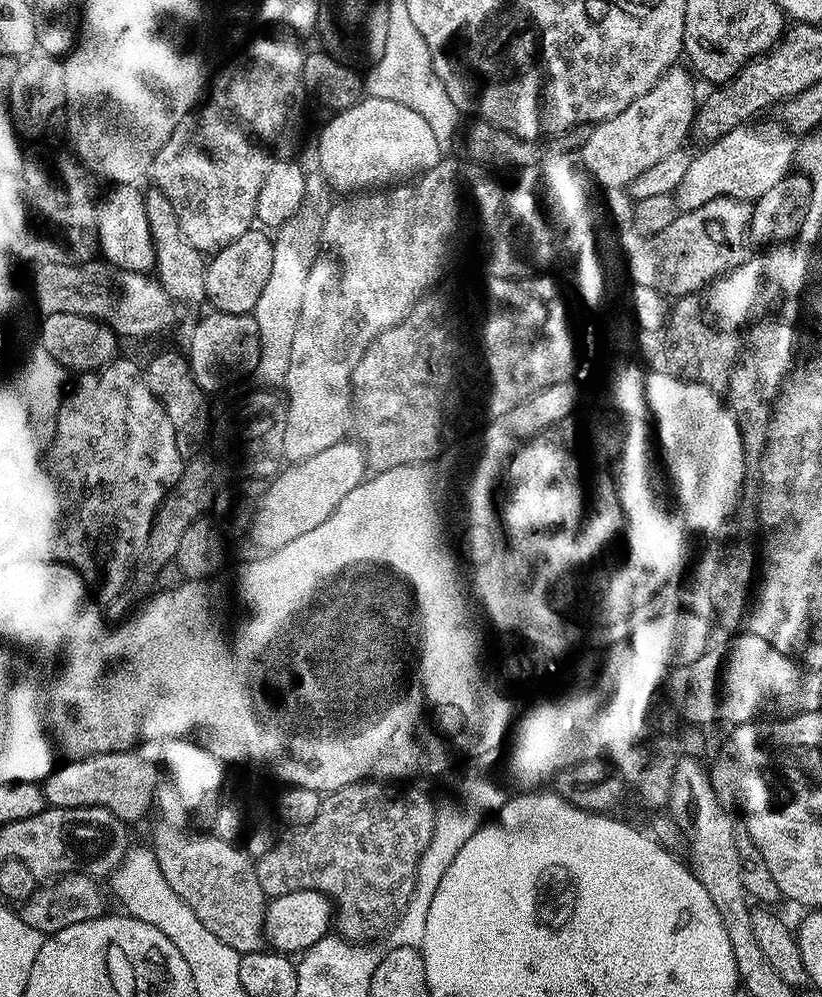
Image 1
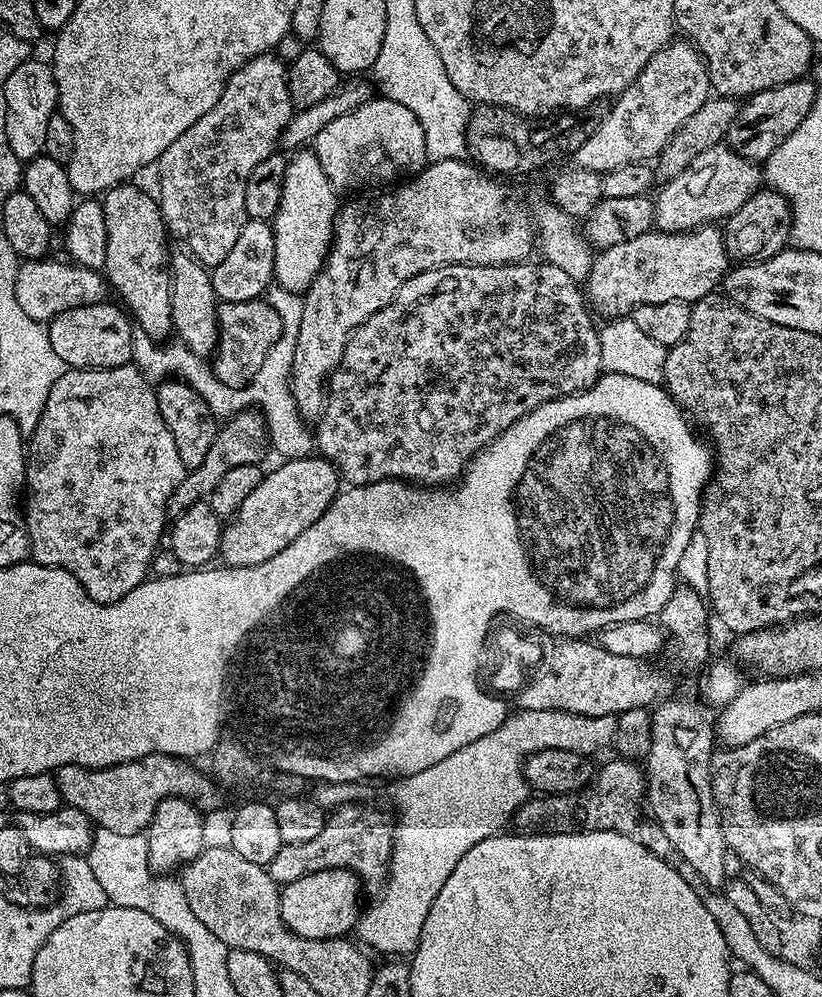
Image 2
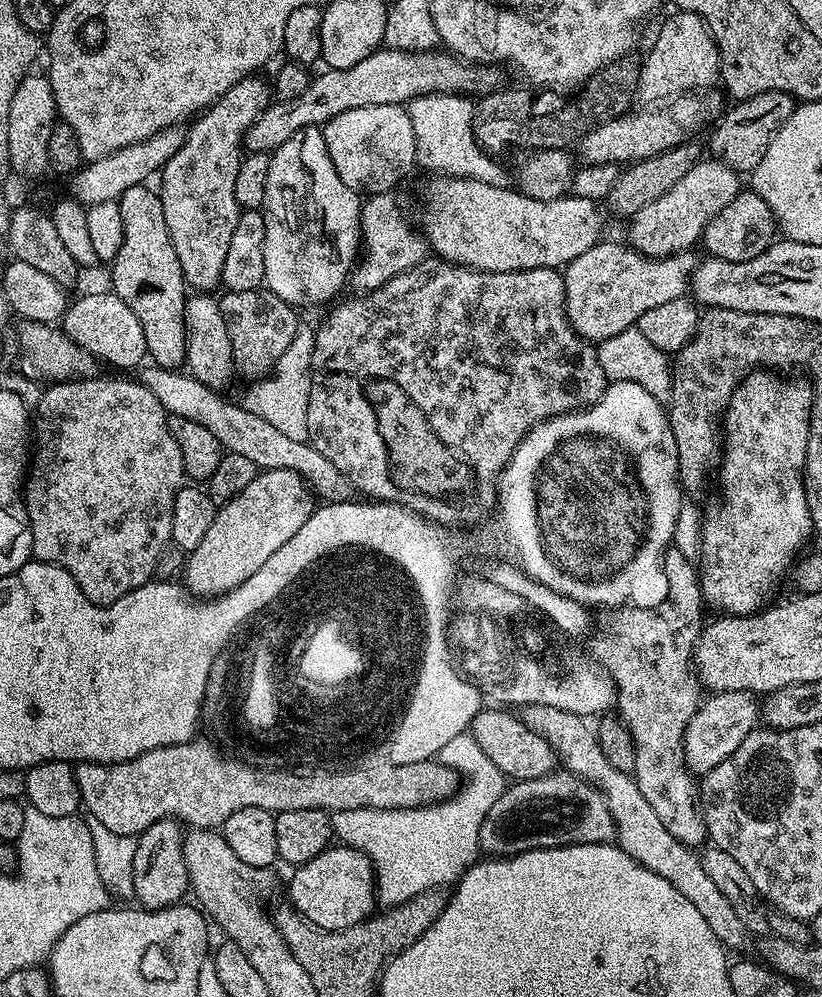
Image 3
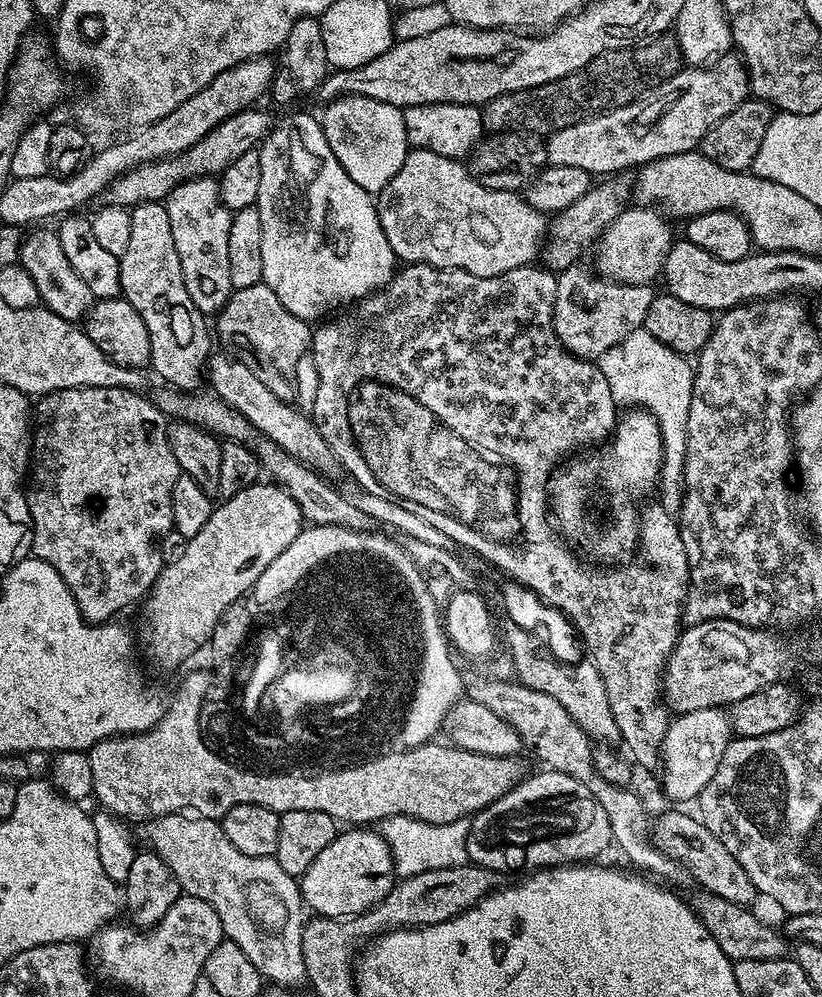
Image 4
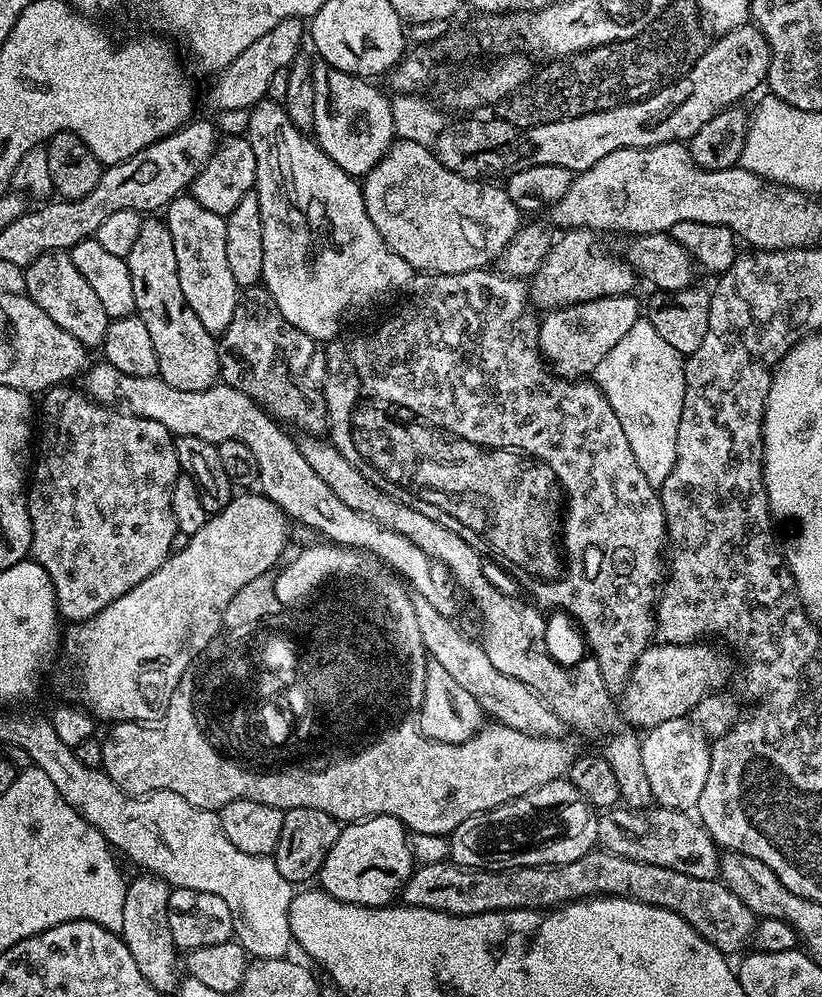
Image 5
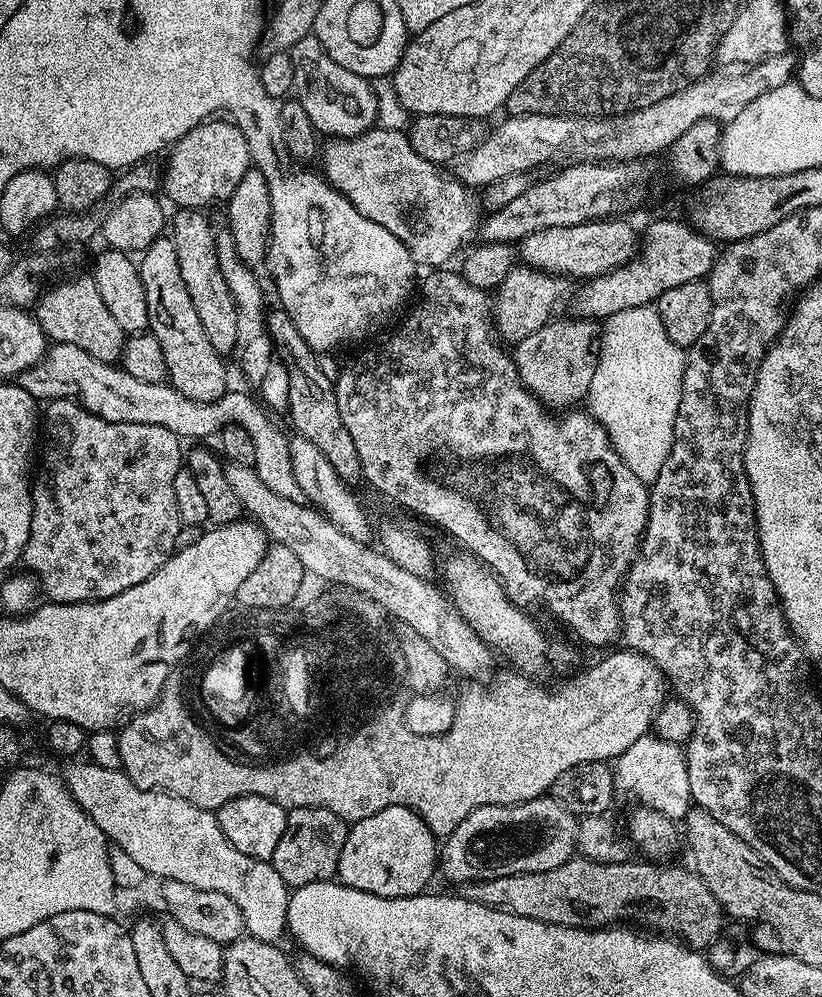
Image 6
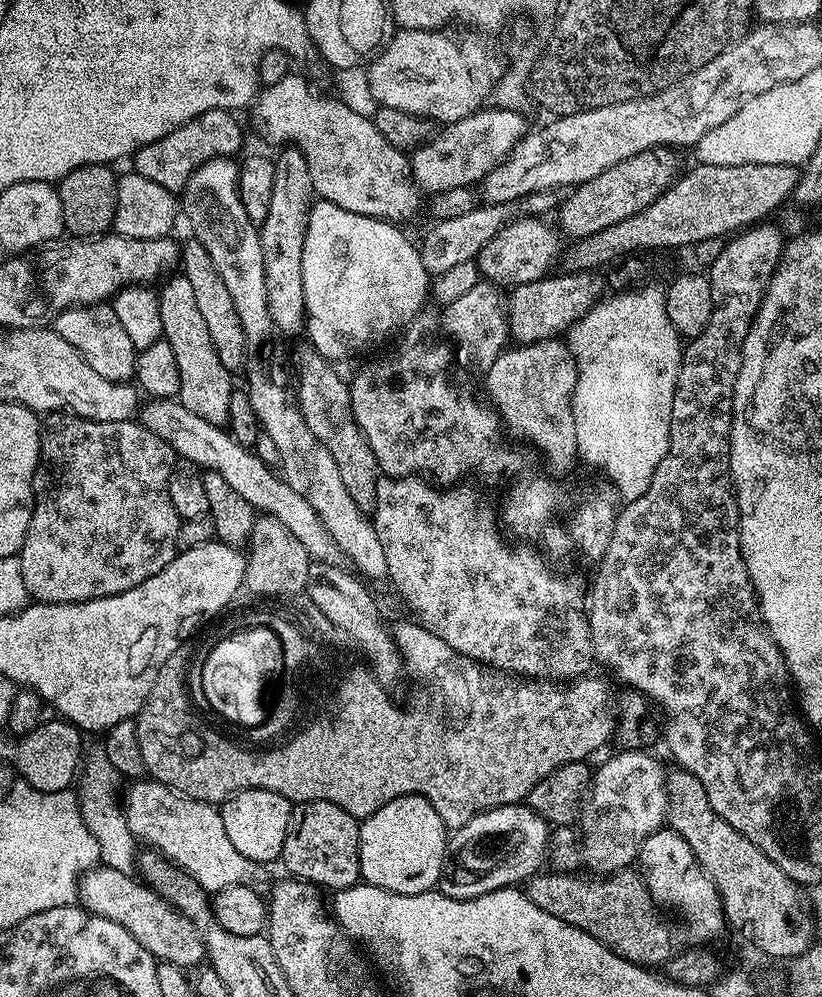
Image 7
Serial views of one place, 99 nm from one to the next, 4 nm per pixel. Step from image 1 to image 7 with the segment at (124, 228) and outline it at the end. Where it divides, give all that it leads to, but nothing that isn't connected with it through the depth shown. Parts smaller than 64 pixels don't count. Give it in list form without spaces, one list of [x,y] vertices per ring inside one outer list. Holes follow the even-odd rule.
[[[183,274],[169,275],[159,285],[158,311],[162,314],[162,338],[170,342],[174,359],[178,362],[180,404],[186,406],[190,414],[206,418],[206,422],[227,425],[234,376],[226,366],[222,366],[222,358],[218,358],[218,350],[214,350],[214,342],[210,342],[210,326],[206,326],[206,321],[198,310],[198,301],[194,299],[194,289]]]

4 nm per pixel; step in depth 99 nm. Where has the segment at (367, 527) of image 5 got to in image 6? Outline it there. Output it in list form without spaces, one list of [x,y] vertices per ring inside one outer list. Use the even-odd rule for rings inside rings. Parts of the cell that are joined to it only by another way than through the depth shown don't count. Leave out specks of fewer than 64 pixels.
[[[52,344],[33,368],[20,373],[18,383],[37,402],[75,400],[90,414],[106,418],[106,422],[166,426],[166,430],[178,437],[189,436],[192,442],[203,441],[200,440],[203,436],[215,437],[228,424],[242,426],[254,442],[254,467],[258,478],[262,478],[262,482],[274,490],[274,494],[282,494],[282,498],[305,499],[302,486],[298,486],[298,478],[294,478],[294,462],[290,462],[289,433],[284,433],[272,421],[275,419],[264,405],[247,391],[229,390],[214,402],[194,402],[186,398],[186,394],[178,394],[178,390],[174,390],[167,382],[141,382],[131,374],[126,374],[123,366],[98,362],[98,358],[90,358],[86,350],[78,350],[78,346],[69,344]]]

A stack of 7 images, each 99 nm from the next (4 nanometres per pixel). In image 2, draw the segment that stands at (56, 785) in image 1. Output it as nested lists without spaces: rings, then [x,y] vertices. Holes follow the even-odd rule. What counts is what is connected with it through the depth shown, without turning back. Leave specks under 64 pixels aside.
[[[157,754],[134,762],[119,764],[113,768],[83,768],[77,764],[67,764],[55,769],[54,775],[58,782],[61,801],[67,807],[82,810],[82,814],[86,814],[93,825],[106,830],[114,830],[114,834],[138,834],[144,832],[148,823],[154,818],[154,810],[158,802],[171,796],[181,796],[182,799],[188,800],[201,810],[219,806],[221,789],[207,775],[204,777],[192,764],[195,763],[179,756]]]

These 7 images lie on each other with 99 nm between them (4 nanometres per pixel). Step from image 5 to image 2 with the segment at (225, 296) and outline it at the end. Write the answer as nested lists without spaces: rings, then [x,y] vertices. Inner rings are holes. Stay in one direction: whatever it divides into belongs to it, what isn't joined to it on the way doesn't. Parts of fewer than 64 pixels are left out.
[[[265,54],[256,56],[252,60],[248,60],[241,68],[237,70],[224,83],[222,90],[222,98],[218,98],[218,102],[214,102],[211,110],[206,110],[206,114],[202,114],[202,118],[198,118],[198,122],[194,122],[194,126],[190,126],[190,130],[186,130],[186,134],[178,134],[178,138],[174,138],[174,142],[170,142],[170,146],[166,146],[166,150],[161,154],[158,161],[158,169],[160,168],[160,192],[158,191],[158,199],[160,202],[160,213],[164,219],[164,226],[168,229],[173,237],[176,236],[181,240],[183,247],[194,258],[198,258],[198,262],[202,262],[205,268],[211,270],[218,266],[218,262],[222,262],[222,258],[226,258],[226,254],[230,254],[234,242],[238,238],[238,233],[242,231],[244,221],[248,219],[246,214],[246,178],[250,178],[250,170],[254,170],[254,166],[258,166],[258,162],[262,162],[262,158],[273,155],[277,151],[280,131],[288,125],[292,117],[294,107],[290,92],[287,89],[287,67],[285,61],[280,61],[276,54]]]

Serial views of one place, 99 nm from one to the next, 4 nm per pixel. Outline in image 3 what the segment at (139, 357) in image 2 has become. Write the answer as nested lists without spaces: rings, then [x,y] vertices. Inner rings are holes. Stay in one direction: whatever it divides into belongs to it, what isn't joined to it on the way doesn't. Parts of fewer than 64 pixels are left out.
[[[301,321],[295,332],[294,341],[286,348],[271,374],[257,379],[240,398],[243,408],[252,414],[265,418],[270,426],[275,426],[286,438],[306,442],[309,436],[309,423],[306,411],[309,409],[309,392],[313,351],[316,348],[315,327]]]

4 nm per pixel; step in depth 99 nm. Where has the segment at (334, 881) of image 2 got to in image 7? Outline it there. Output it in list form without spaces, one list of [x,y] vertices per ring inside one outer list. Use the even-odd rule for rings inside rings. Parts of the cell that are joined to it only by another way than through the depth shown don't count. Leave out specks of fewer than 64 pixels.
[[[406,794],[386,802],[374,814],[363,817],[360,825],[360,878],[365,884],[373,884],[394,894],[422,894],[433,891],[439,885],[444,869],[444,856],[448,853],[449,829],[425,796]]]

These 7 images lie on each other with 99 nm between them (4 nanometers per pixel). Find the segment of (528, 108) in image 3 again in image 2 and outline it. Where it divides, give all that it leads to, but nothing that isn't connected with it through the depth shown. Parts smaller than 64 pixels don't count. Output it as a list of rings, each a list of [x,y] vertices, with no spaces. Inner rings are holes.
[[[597,102],[591,104],[588,108],[582,108],[576,111],[573,111],[571,114],[560,114],[555,118],[549,119],[547,122],[540,122],[540,124],[535,128],[533,121],[529,119],[527,116],[520,116],[516,112],[512,112],[508,108],[503,108],[502,106],[498,106],[497,104],[476,104],[472,109],[472,113],[470,114],[470,118],[468,119],[468,125],[466,126],[466,142],[468,143],[468,156],[471,157],[473,161],[481,169],[487,170],[492,174],[500,174],[496,172],[536,172],[539,168],[544,168],[547,164],[552,164],[555,160],[564,160],[567,158],[575,157],[577,150],[582,146],[582,142],[586,142],[590,138],[590,134],[594,134],[594,130],[598,130],[598,126],[603,122],[606,118],[606,114],[608,113],[609,105],[604,102]]]

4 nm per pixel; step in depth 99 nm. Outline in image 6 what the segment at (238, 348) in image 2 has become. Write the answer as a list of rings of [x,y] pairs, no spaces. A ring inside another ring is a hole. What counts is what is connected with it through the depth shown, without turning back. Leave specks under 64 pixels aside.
[[[283,310],[269,311],[266,319],[268,332],[272,335],[272,347],[278,353],[281,362],[286,366],[286,374],[290,378],[290,398],[288,399],[287,419],[296,423],[295,431],[301,436],[310,438],[326,458],[330,458],[330,466],[340,475],[345,484],[355,485],[355,480],[361,479],[360,459],[358,450],[354,447],[354,441],[350,439],[350,430],[342,422],[342,414],[338,410],[338,398],[336,397],[336,385],[318,368],[317,353],[312,351],[294,330],[290,318]]]

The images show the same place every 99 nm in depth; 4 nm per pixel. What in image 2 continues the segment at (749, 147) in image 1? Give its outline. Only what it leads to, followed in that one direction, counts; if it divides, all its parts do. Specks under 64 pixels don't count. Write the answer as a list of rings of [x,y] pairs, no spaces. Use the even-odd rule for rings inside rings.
[[[721,146],[694,158],[678,178],[667,181],[661,188],[664,189],[654,196],[655,227],[661,232],[692,232],[727,220],[742,202],[761,191],[762,168],[759,163],[739,156],[734,149]]]

